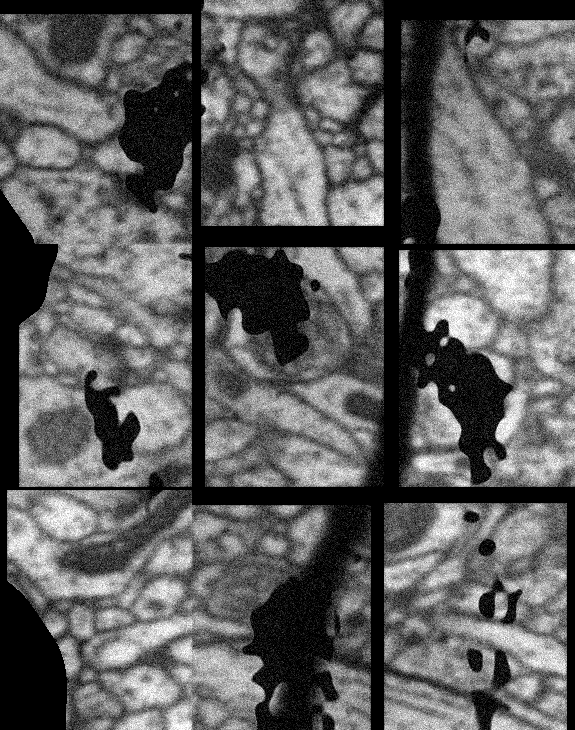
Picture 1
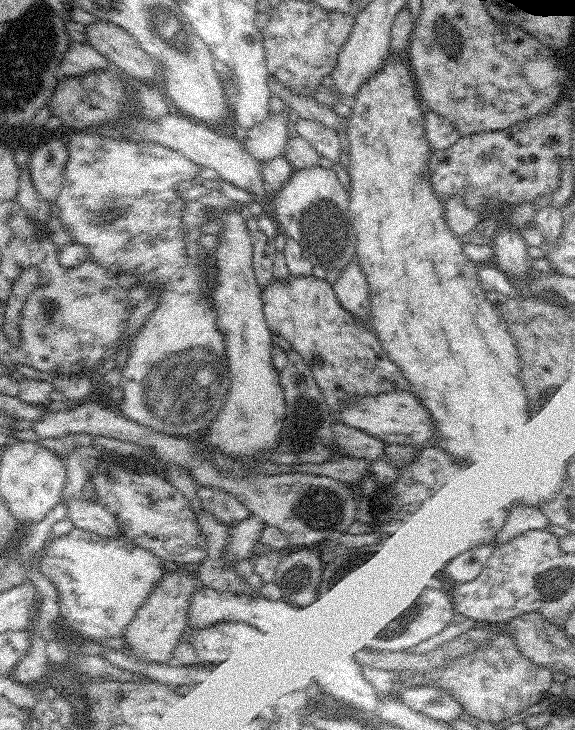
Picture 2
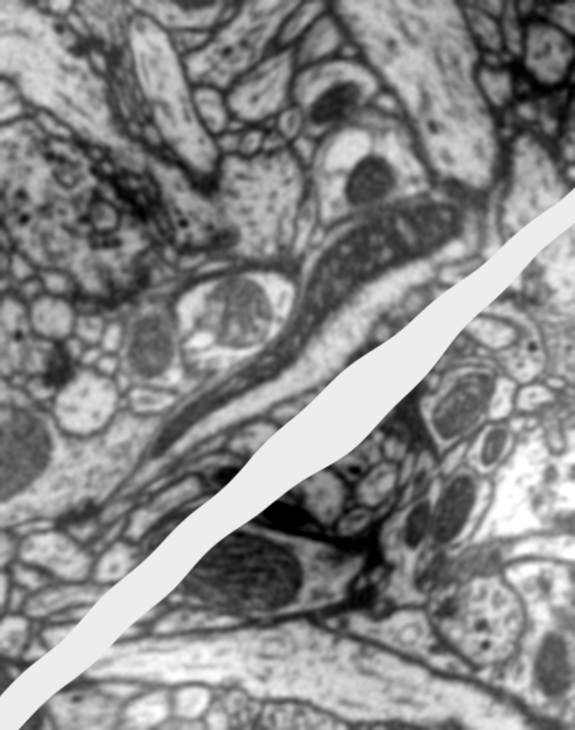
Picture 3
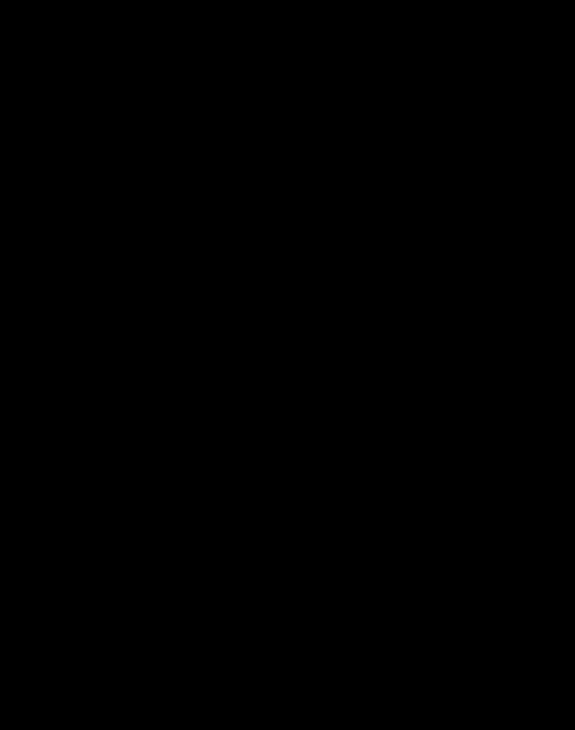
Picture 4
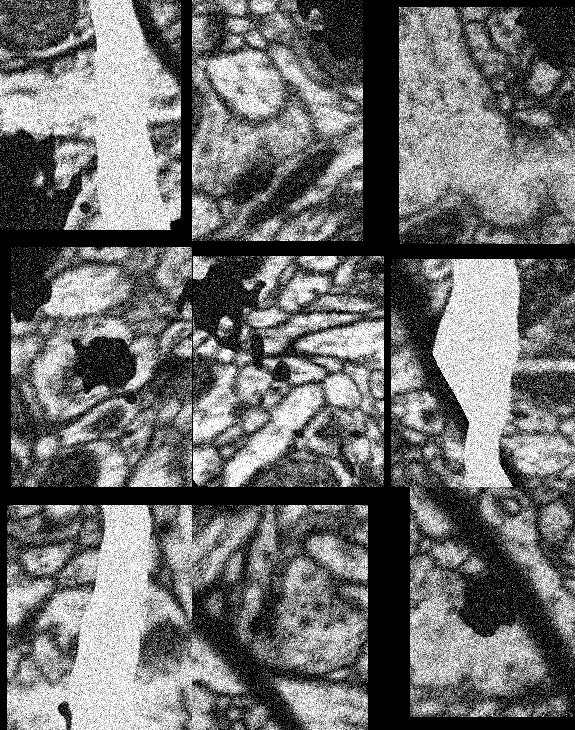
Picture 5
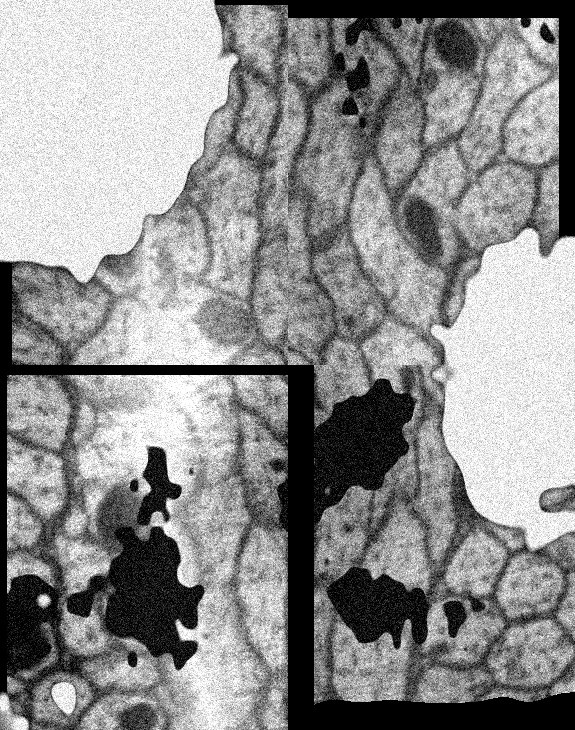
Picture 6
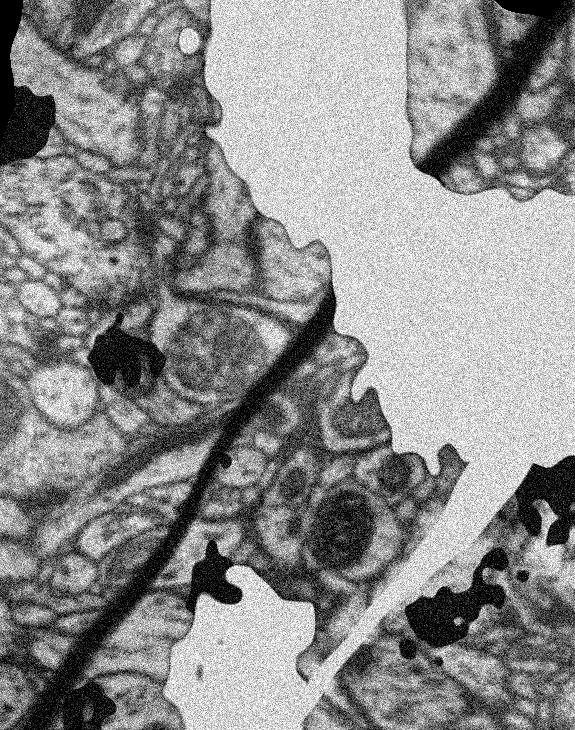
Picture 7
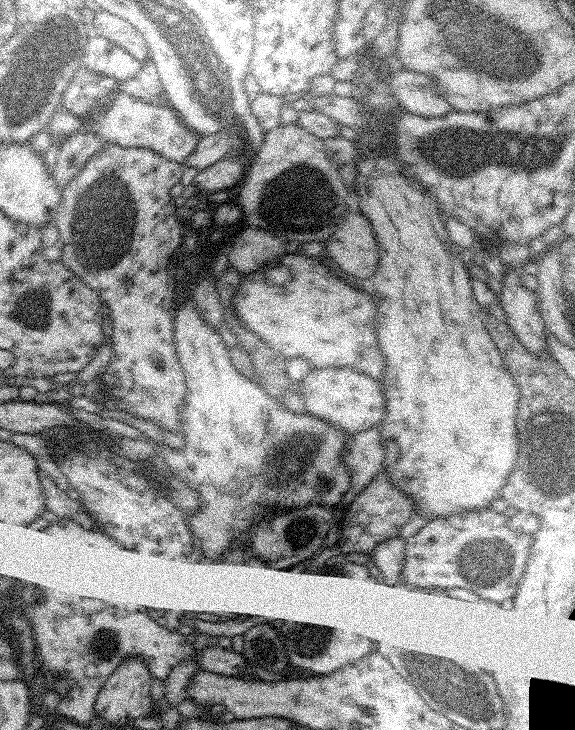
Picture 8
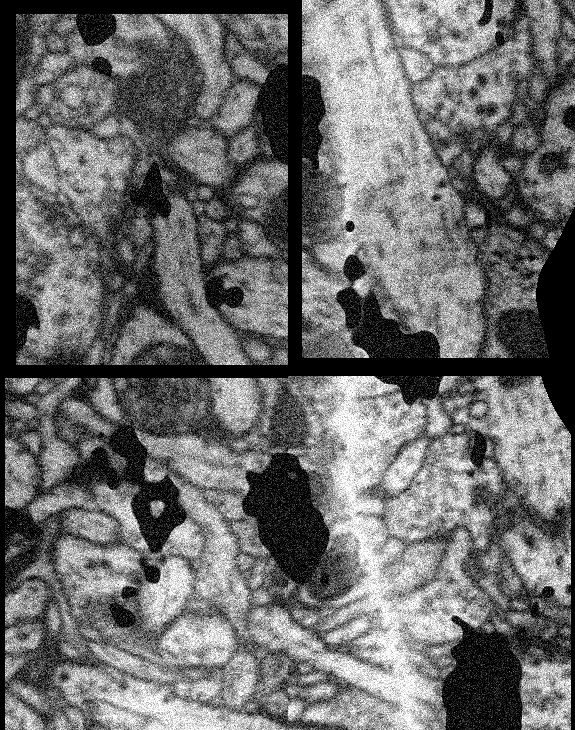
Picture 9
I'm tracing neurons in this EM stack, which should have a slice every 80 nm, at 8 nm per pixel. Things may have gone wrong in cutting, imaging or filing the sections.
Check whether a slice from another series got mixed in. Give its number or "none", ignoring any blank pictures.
6

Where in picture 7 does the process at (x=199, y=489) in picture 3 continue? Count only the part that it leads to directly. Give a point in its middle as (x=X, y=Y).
(x=104, y=534)

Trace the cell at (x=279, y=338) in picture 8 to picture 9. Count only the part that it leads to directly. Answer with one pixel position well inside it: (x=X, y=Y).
(x=275, y=300)

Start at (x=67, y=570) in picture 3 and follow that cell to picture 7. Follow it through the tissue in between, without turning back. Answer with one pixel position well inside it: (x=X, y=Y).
(x=3, y=516)

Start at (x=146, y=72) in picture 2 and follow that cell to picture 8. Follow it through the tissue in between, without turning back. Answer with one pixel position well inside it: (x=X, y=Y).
(x=119, y=30)

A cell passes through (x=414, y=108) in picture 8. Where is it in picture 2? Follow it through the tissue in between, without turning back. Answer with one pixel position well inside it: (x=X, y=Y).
(x=441, y=133)

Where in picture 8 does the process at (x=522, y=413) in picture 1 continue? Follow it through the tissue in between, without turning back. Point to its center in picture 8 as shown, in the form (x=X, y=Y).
(x=388, y=555)

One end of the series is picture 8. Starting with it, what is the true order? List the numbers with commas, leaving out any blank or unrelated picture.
8, 2, 9, 1, 5, 7, 3

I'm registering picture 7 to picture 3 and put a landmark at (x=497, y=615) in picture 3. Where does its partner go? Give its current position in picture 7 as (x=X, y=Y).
(x=422, y=688)

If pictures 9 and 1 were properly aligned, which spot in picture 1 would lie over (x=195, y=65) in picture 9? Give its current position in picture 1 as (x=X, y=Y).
(x=296, y=5)

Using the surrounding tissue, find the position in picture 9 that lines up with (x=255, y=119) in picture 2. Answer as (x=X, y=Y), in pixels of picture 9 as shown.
(x=216, y=103)

